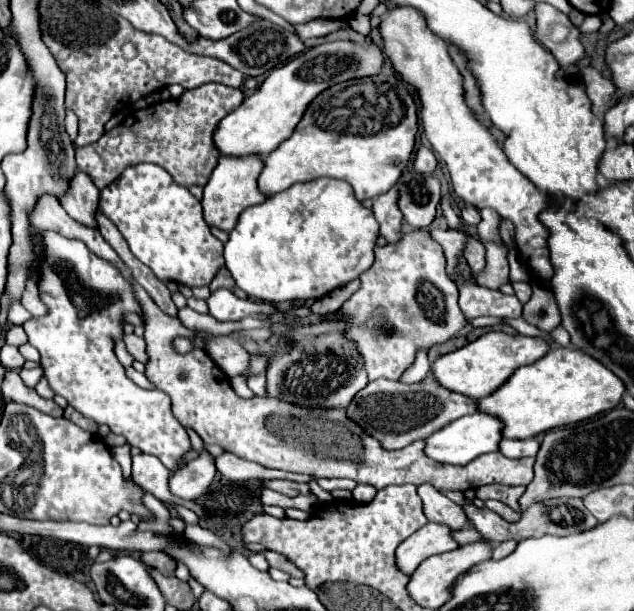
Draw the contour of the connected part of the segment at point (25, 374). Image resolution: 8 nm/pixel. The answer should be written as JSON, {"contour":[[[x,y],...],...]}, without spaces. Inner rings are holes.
{"contour":[[[40,367],[22,369],[22,371],[20,371],[20,377],[22,377],[22,381],[24,381],[28,387],[34,387],[34,385],[40,381],[40,377],[42,377],[42,369],[40,369]]]}

